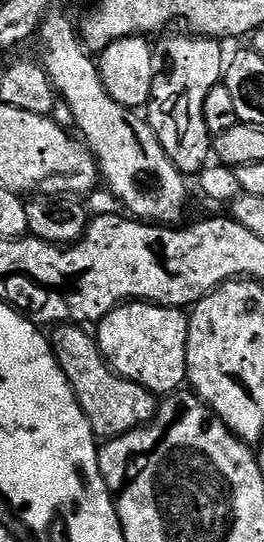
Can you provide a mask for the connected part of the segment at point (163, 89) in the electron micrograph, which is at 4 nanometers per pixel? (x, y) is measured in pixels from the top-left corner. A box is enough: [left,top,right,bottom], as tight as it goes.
[148,33,224,177]

